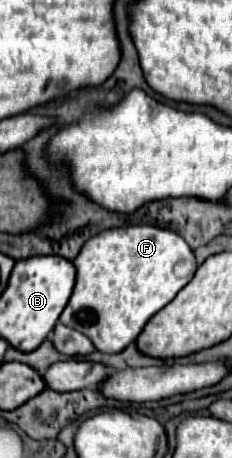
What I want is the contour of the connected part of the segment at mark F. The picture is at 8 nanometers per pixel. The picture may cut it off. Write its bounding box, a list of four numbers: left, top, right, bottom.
[60,225,198,353]

